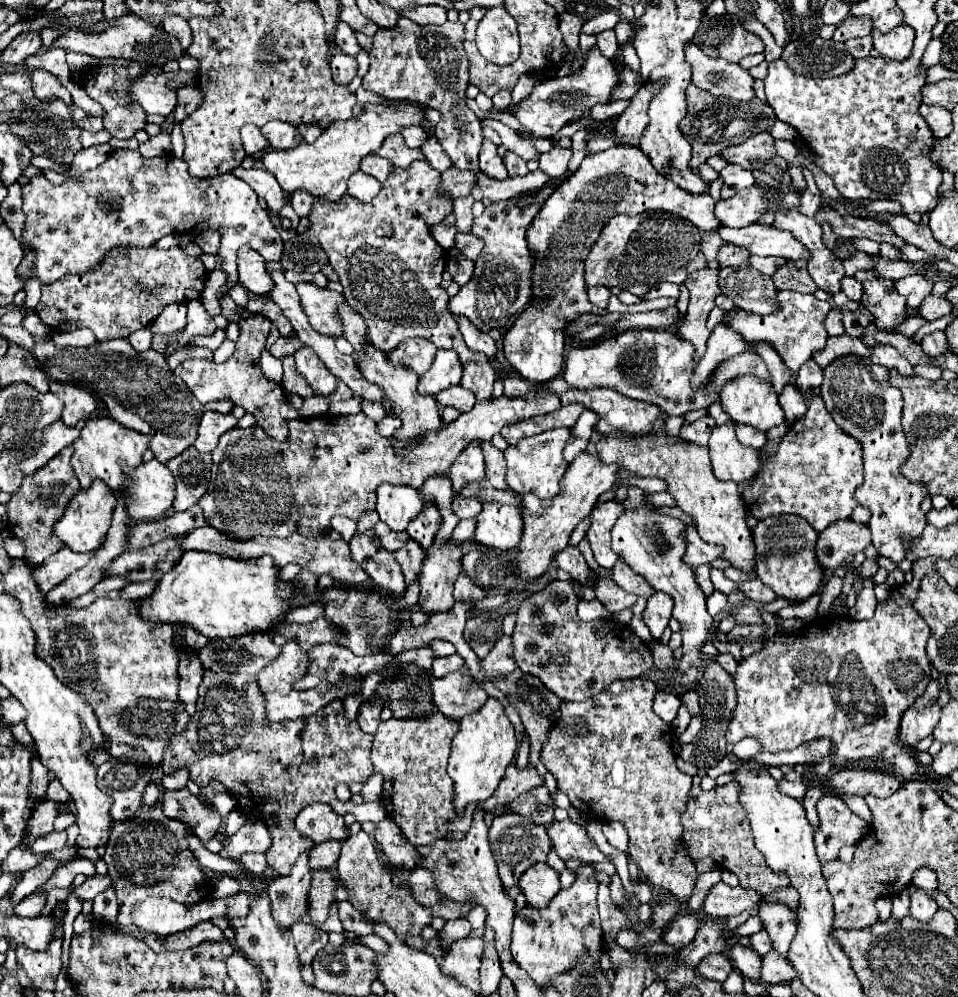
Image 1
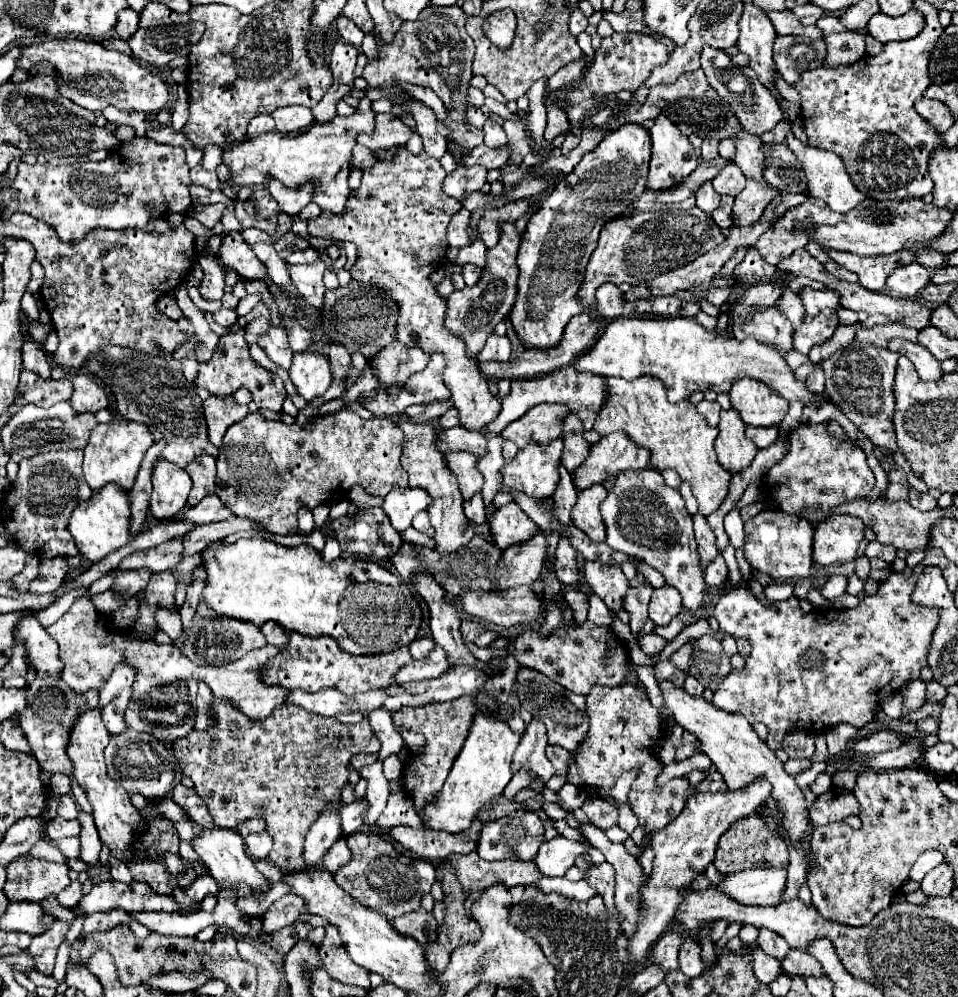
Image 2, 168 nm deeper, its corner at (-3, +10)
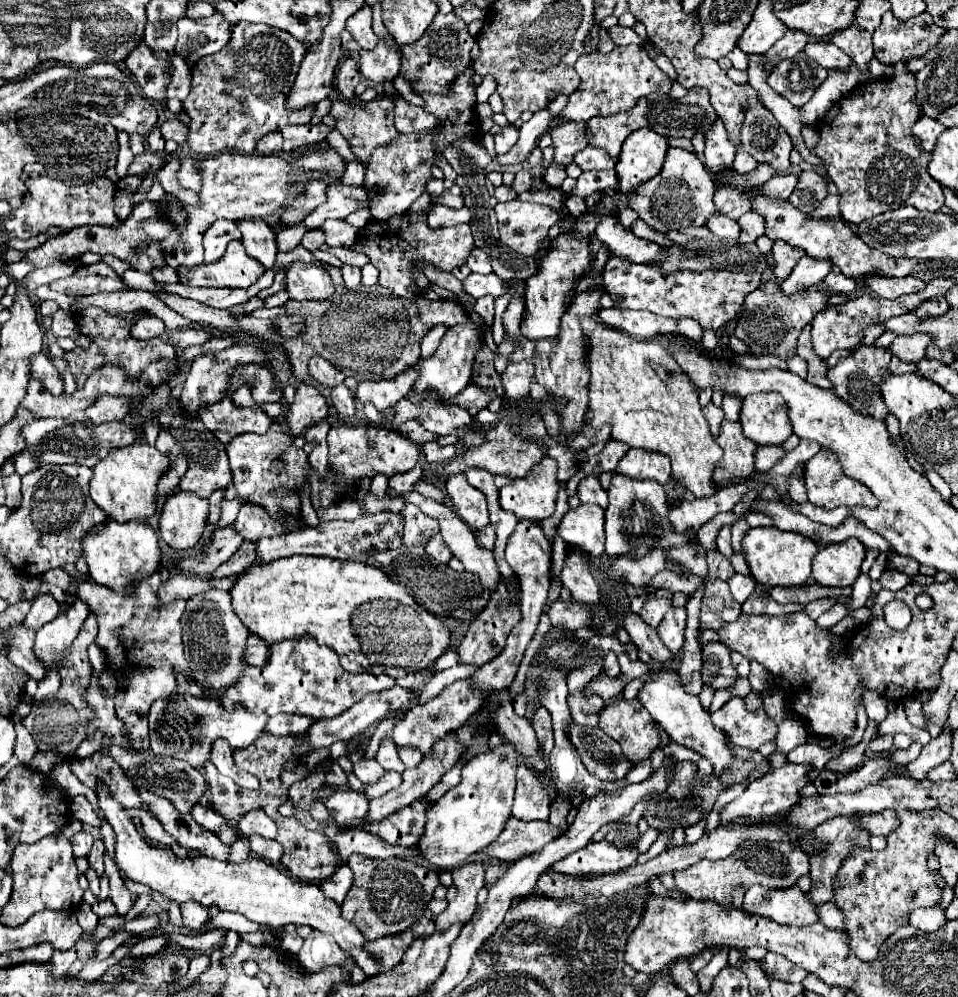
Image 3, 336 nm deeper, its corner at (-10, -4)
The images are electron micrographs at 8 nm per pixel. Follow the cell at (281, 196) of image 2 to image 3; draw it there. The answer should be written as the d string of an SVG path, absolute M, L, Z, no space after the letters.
M336 180L326 188L326 202L308 214L304 218L304 224L308 228L320 228L326 218L346 218L358 206L368 206L366 190L346 186Z

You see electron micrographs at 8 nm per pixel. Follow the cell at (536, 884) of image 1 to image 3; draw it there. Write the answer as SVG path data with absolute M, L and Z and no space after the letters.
M588 842L582 850L554 862L550 870L560 872L560 874L570 874L570 876L580 876L580 874L612 874L620 872L632 864L636 864L638 852L634 850L618 850L610 842Z

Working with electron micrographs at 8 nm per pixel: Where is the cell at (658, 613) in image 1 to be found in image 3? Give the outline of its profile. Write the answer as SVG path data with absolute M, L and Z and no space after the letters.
M670 608L658 626L658 636L672 654L678 654L684 644L684 628L686 608Z

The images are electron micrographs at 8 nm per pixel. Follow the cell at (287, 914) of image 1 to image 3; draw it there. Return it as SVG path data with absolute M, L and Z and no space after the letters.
M354 790L332 794L330 798L326 798L324 804L340 830L350 830L360 826L362 818L368 812L368 802L364 794L358 794Z

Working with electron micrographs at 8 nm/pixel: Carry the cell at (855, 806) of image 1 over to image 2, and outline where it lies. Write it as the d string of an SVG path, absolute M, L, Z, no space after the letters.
M837 772L837 776L833 778L833 782L839 786L839 788L843 788L843 790L849 790L849 792L853 792L853 788L855 788L855 780L857 780L857 772Z

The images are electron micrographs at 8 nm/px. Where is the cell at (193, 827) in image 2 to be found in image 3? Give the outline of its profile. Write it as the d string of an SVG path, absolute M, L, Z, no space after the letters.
M128 810L128 812L132 812L132 816L134 816L134 818L138 816L138 818L142 820L142 822L140 822L140 824L142 824L142 830L153 842L166 846L171 846L176 843L176 840L169 835L164 828L160 826L160 822L158 822L158 820L154 820L152 816L148 816L148 814L140 812L140 810Z

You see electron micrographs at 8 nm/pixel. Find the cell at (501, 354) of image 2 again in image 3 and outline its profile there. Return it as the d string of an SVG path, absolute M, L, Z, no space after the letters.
M520 362L520 364L508 364L506 372L502 374L502 386L510 398L524 398L530 392L530 382L534 380L532 364Z

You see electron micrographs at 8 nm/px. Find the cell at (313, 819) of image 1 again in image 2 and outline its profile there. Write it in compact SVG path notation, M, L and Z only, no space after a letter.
M355 800L353 804L345 804L341 808L341 816L343 816L343 832L353 834L363 826L363 818L367 814L369 802L367 800Z

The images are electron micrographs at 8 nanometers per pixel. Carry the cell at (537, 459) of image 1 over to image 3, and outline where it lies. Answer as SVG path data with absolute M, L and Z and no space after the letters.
M546 456L540 462L540 466L536 466L536 470L532 470L532 474L524 476L524 478L516 478L512 484L500 488L500 506L508 512L514 512L520 520L544 520L544 518L548 518L554 512L556 496L560 490L556 470L558 470L556 460Z

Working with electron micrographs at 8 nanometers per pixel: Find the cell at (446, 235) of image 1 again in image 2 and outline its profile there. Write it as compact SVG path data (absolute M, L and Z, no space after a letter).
M461 210L459 214L453 216L453 220L449 224L449 230L447 230L447 240L449 240L451 248L471 246L471 238L469 238L469 232L467 232L469 218L471 218L471 214L467 210Z

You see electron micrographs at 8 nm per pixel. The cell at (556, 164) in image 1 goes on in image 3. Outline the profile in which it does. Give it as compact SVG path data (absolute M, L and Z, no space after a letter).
M586 146L584 150L580 150L574 156L574 162L582 168L582 170L608 170L614 168L618 158L612 158L608 154L604 154L604 150L596 150L592 146Z

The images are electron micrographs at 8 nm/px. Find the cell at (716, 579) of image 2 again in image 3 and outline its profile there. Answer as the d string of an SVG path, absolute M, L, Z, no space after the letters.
M734 574L730 580L728 580L728 586L730 586L730 592L734 596L736 602L746 602L748 596L754 592L754 580L748 578L748 576L742 576L742 574Z

